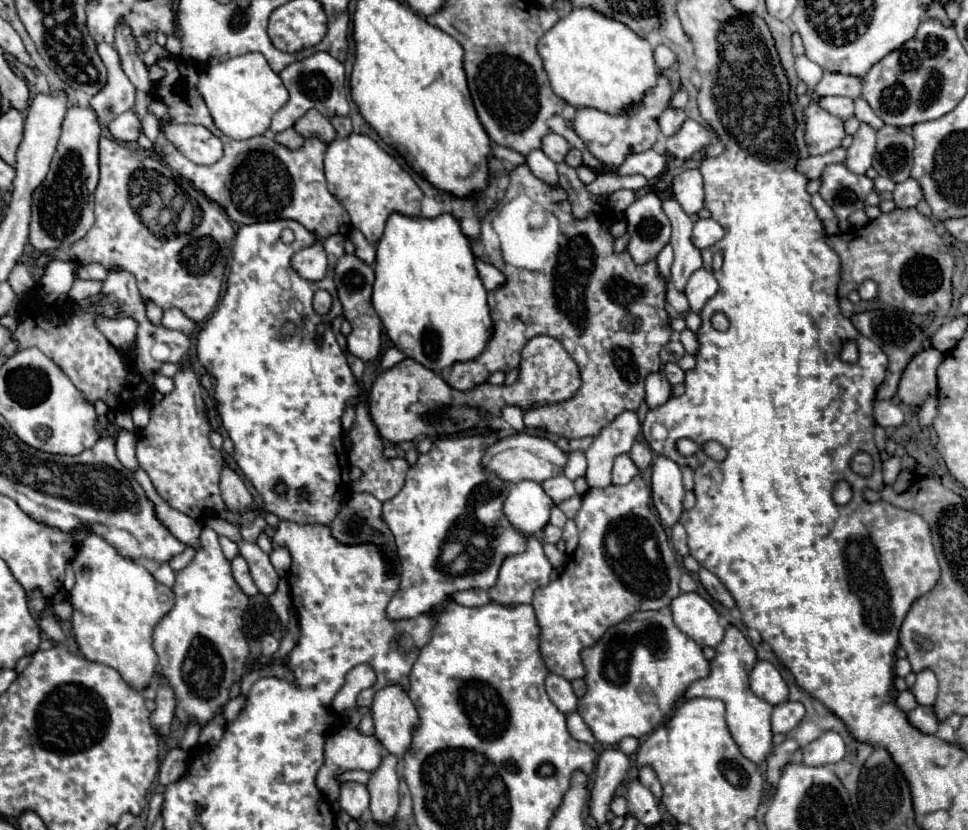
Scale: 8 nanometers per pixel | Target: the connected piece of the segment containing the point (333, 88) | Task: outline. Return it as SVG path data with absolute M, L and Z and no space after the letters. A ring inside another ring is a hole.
M315 53L299 63L291 63L279 75L289 91L289 101L275 113L275 117L271 121L273 133L281 133L281 131L293 127L295 121L299 117L303 117L309 109L317 109L329 119L335 115L349 115L351 107L349 107L347 91L345 91L345 67L329 53Z

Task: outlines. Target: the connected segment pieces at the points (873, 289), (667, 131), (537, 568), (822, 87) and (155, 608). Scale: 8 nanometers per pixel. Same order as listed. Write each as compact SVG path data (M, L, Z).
M871 280L863 282L859 287L858 293L862 300L868 301L876 298L877 296L877 284Z
M667 107L667 109L661 113L661 117L659 117L659 127L661 127L661 133L663 133L665 137L675 135L675 133L679 131L679 127L683 125L683 121L685 121L685 119L687 119L687 117L685 117L685 113L683 113L681 109Z
M529 537L523 555L513 555L503 561L499 579L489 589L489 597L501 605L531 603L533 591L549 583L551 571L553 567L543 553L543 545L535 537Z
M827 71L823 75L823 79L819 81L819 85L817 85L813 95L815 97L819 97L819 95L843 95L843 97L857 99L861 95L861 87L863 87L863 79L861 77Z
M89 535L83 541L71 565L77 577L69 593L73 605L71 623L83 657L117 669L131 687L141 691L157 673L151 633L161 617L171 611L175 603L173 591L159 585L141 563L119 555L99 535Z

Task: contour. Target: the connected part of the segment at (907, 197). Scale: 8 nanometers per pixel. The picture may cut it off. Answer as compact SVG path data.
M907 179L903 183L899 183L893 191L893 201L897 205L897 209L911 209L915 207L919 201L923 199L923 193L921 193L921 187L919 183L915 183L915 179Z

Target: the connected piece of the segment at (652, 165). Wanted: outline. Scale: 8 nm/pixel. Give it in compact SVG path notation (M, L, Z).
M649 149L649 151L643 151L643 153L629 155L625 159L625 163L617 169L617 173L619 175L635 175L635 173L639 173L645 179L653 179L653 177L657 177L661 173L663 165L665 165L663 155Z

